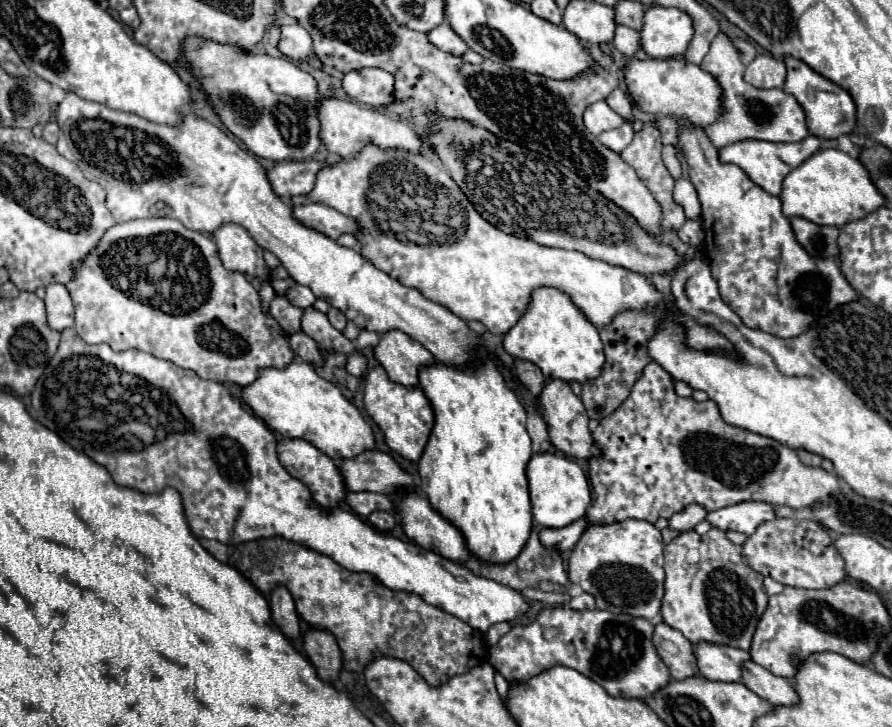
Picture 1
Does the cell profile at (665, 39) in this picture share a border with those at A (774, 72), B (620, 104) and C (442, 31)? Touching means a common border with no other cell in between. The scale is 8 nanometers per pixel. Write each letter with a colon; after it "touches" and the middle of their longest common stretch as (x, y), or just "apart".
A: apart
B: apart
C: apart

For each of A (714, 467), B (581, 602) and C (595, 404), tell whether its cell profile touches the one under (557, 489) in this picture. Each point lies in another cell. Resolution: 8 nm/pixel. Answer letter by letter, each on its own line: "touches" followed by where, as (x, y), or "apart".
A: touches (591, 492)
B: apart
C: apart

